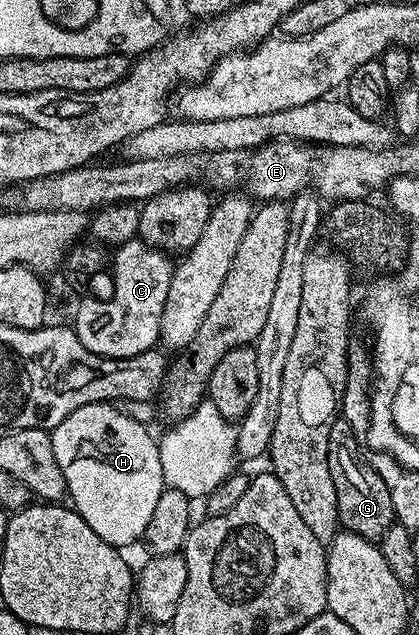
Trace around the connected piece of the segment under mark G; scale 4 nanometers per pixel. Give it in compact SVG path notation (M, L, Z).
M342 417L336 418L330 429L330 469L334 477L334 489L338 493L338 513L343 530L353 531L363 539L379 541L397 522L394 501L386 481L382 481L379 470L371 467L360 456L360 443L356 440L357 428Z

